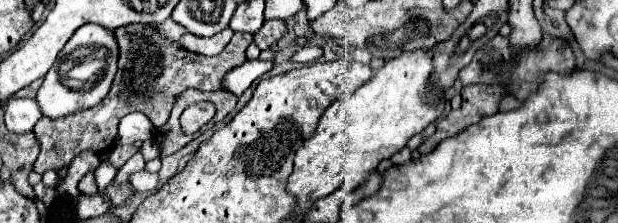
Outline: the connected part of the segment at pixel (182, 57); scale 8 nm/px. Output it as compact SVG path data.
M133 23L115 29L113 35L119 43L119 65L109 95L93 109L79 111L63 119L43 117L35 125L33 133L41 143L41 153L35 161L37 173L45 173L47 169L53 171L69 169L75 155L83 151L93 151L93 153L111 151L117 139L117 125L121 117L125 117L127 113L141 111L153 121L155 127L161 127L169 119L173 99L177 93L185 91L187 87L197 87L203 91L223 89L223 75L227 75L227 71L239 67L239 63L245 61L245 49L253 41L251 33L247 33L247 39L245 33L235 33L225 51L221 51L215 57L205 57L205 55L195 55L191 51L183 51L183 47L179 47L179 43L175 41L169 41L157 29L157 25Z

